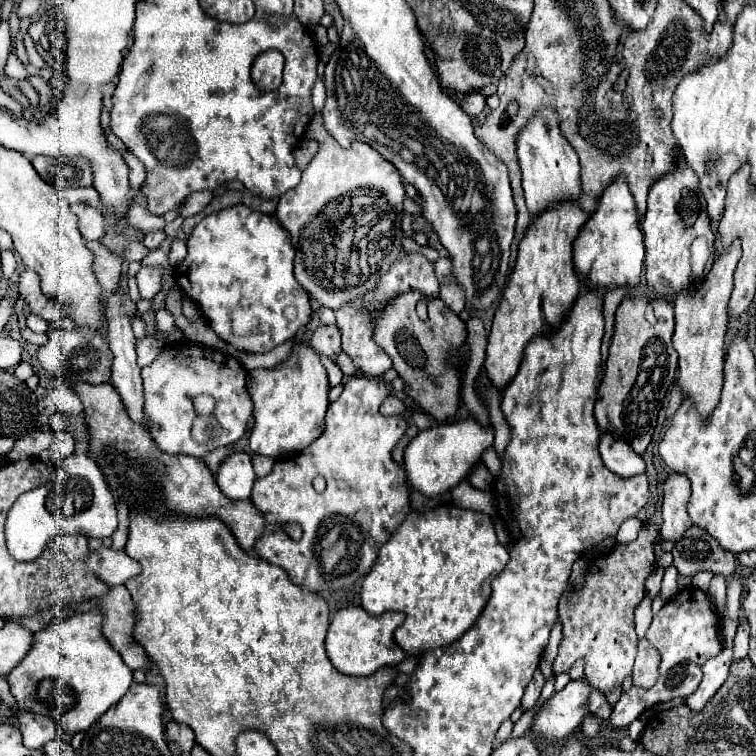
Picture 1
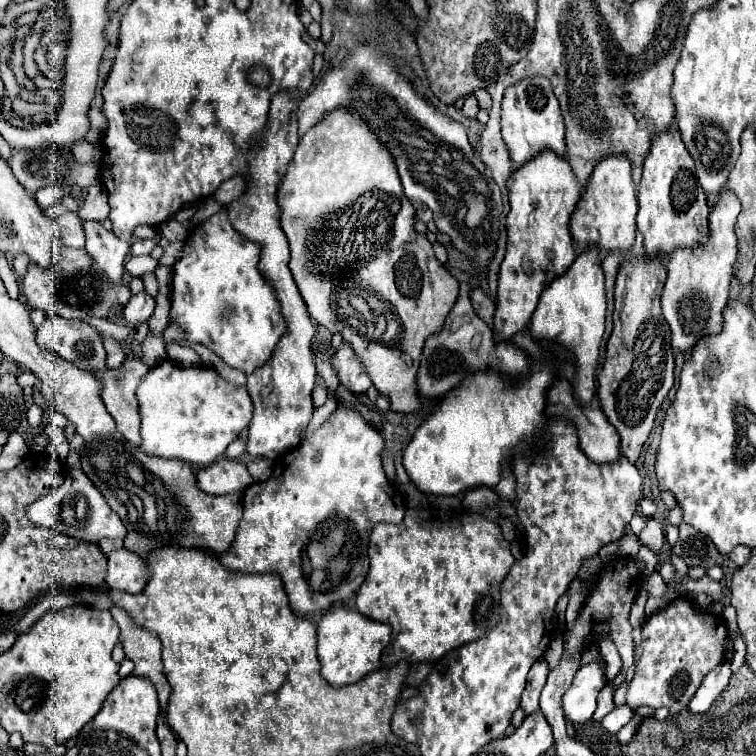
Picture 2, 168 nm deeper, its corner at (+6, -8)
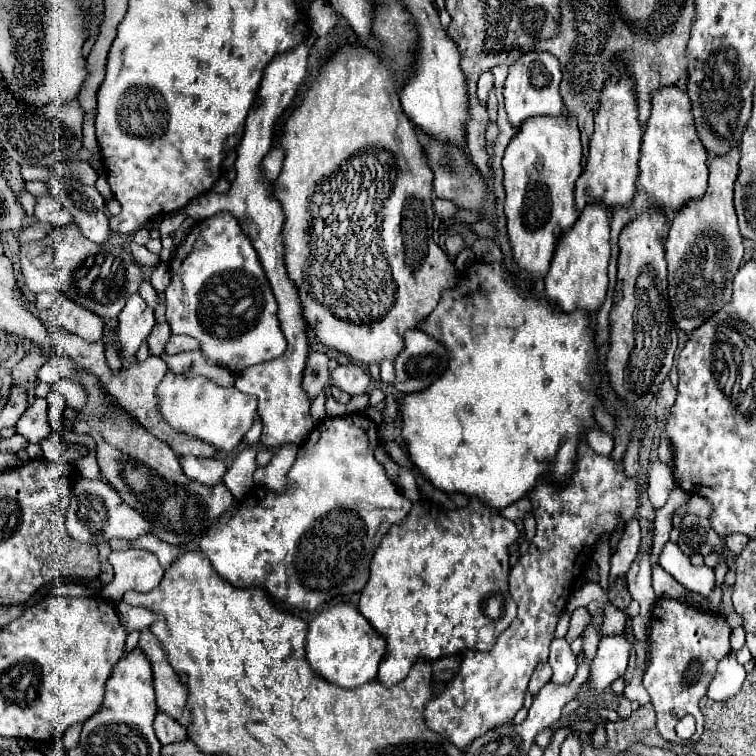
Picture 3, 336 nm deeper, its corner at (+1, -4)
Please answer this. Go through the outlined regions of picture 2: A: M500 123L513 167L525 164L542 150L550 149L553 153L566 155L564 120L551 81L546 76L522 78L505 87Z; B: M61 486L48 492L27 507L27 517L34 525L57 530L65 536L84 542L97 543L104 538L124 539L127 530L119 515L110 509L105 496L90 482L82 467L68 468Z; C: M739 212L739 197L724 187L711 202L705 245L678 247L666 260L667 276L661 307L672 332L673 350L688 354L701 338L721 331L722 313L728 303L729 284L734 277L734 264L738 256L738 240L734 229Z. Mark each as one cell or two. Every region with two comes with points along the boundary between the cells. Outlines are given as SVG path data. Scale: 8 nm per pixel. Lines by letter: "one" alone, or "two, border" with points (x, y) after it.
A: one
B: one
C: one

